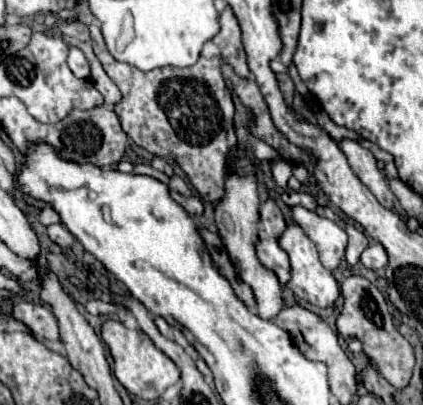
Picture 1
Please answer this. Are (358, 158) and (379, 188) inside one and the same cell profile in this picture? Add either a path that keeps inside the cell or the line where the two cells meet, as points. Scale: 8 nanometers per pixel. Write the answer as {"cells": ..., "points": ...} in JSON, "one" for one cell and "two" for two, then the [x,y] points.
{"cells":"one","points":[[366,175]]}

